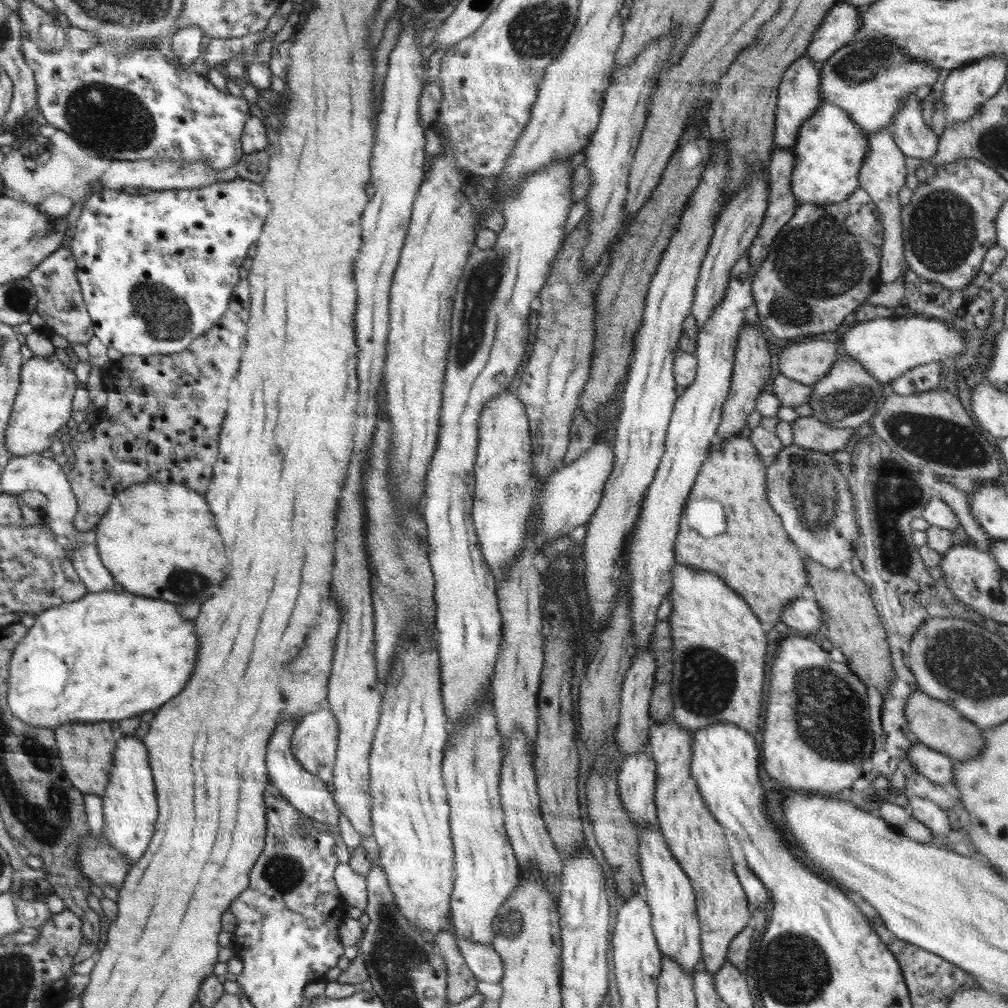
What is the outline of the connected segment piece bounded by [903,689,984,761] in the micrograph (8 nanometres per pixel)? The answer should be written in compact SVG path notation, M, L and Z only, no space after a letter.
M920 689L917 691L908 696L903 715L909 730L917 736L919 742L957 761L979 756L984 746L984 741L981 737L982 729L970 719L962 716L955 708L932 698L932 696L928 696L928 694L924 694Z

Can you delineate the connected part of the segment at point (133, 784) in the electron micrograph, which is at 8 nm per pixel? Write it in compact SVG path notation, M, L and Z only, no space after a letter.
M124 735L115 748L111 780L101 797L104 813L102 836L112 848L123 854L130 864L129 868L142 858L159 820L158 796L150 765L149 750L144 741L134 735Z

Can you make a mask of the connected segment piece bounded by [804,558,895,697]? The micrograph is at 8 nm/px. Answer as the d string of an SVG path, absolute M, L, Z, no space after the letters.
M804 559L808 586L814 592L824 619L823 631L826 638L835 648L839 648L847 658L846 663L851 671L866 686L878 690L880 696L888 694L887 688L895 677L893 662L887 643L887 633L880 621L879 612L870 599L870 592L862 580L859 580L849 569L828 570L822 564Z

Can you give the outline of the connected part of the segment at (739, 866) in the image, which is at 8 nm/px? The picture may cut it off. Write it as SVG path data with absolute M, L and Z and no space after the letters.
M724 828L724 834L734 863L734 872L744 889L747 901L754 907L760 908L768 900L768 890L749 867L743 848L739 846L735 834L726 828Z

